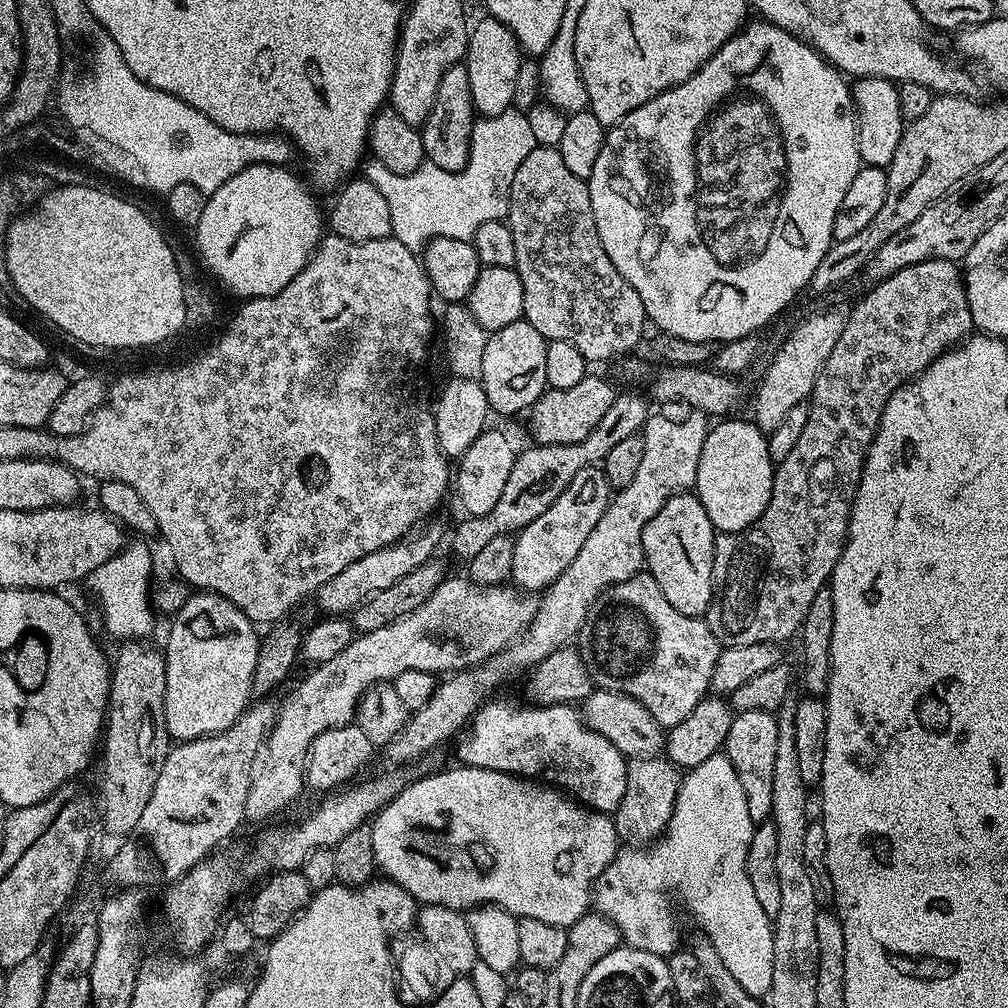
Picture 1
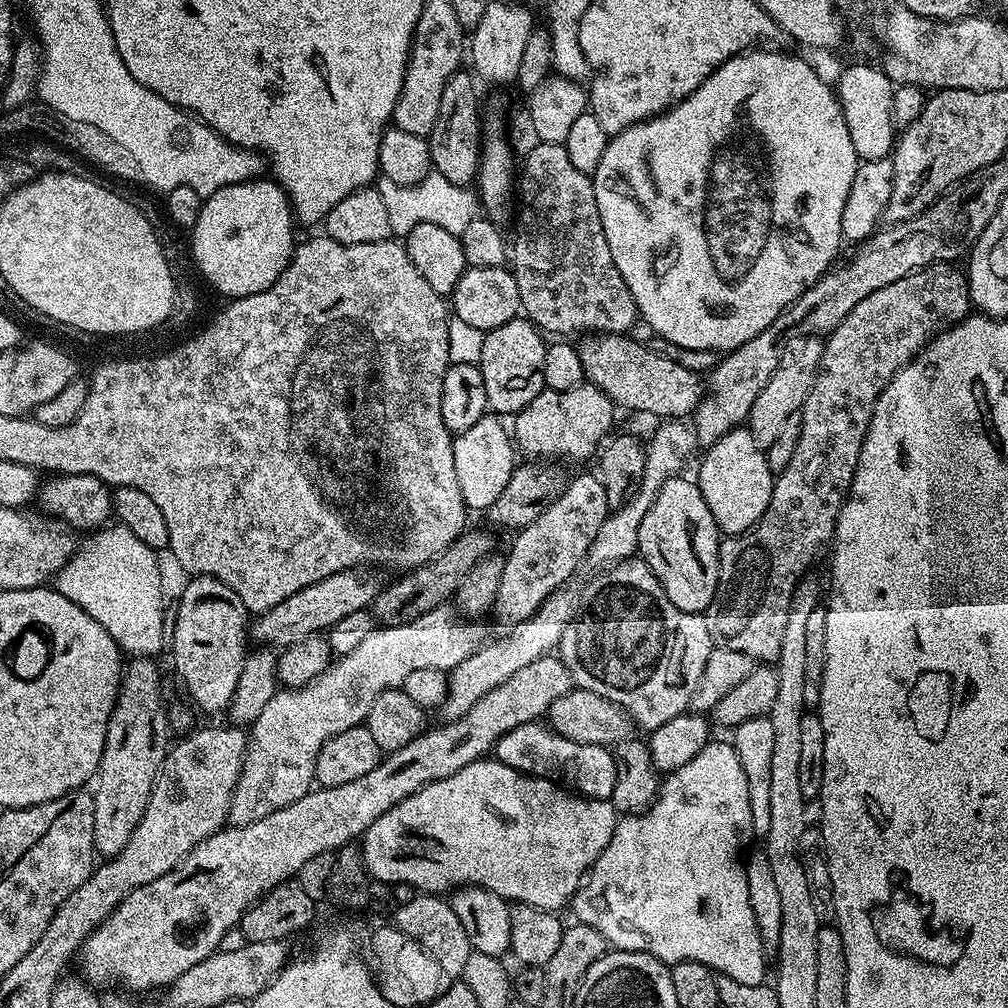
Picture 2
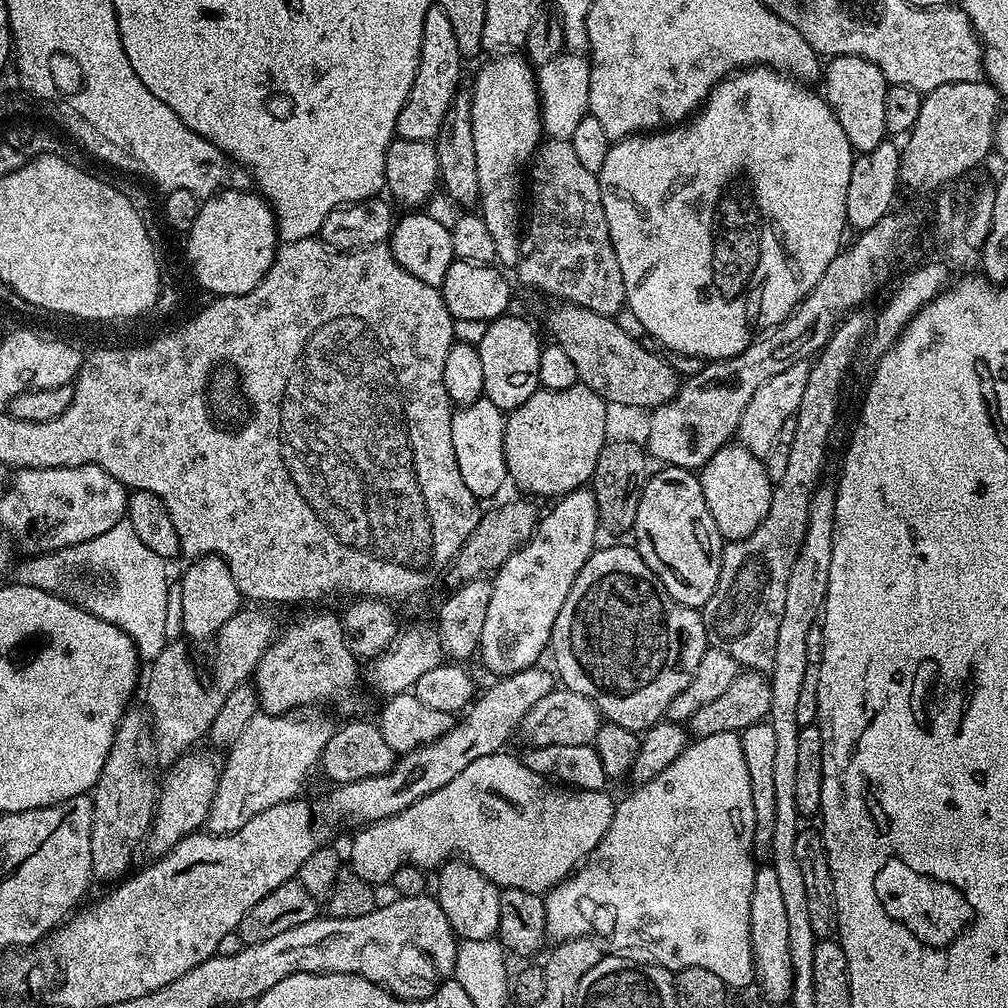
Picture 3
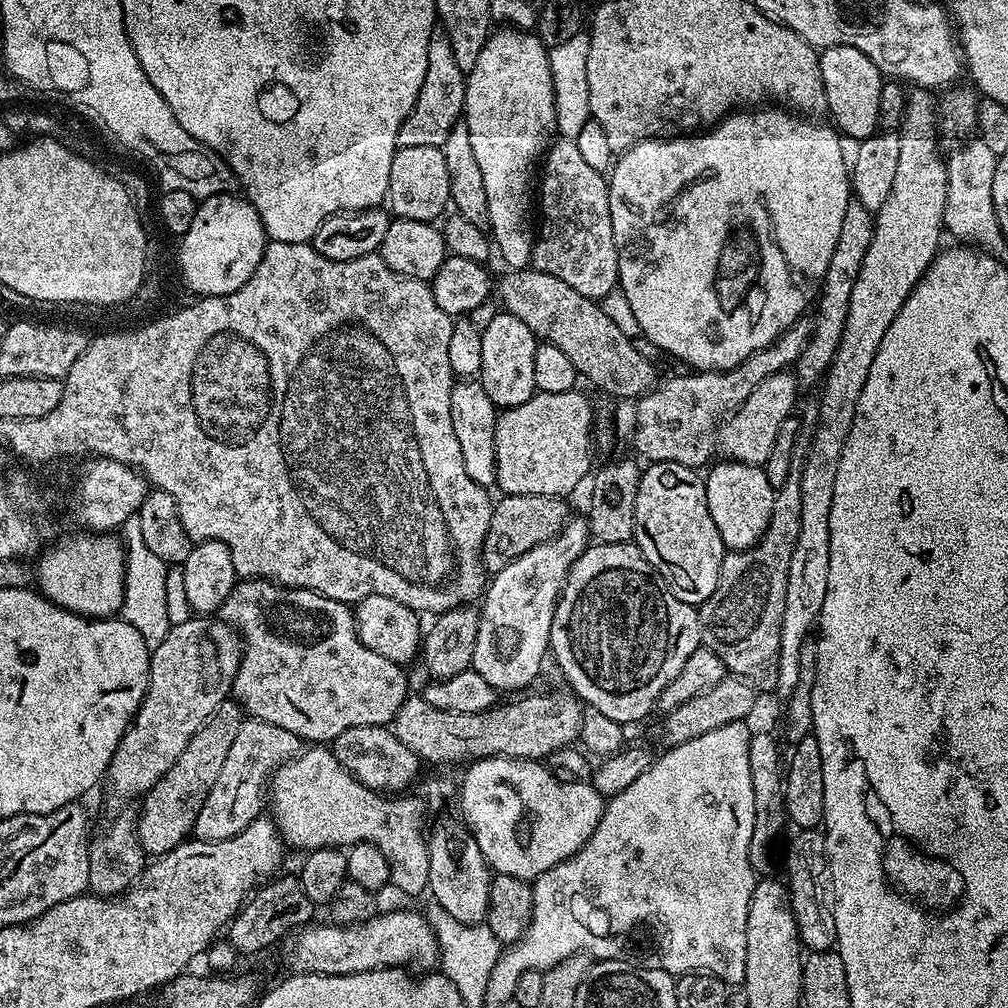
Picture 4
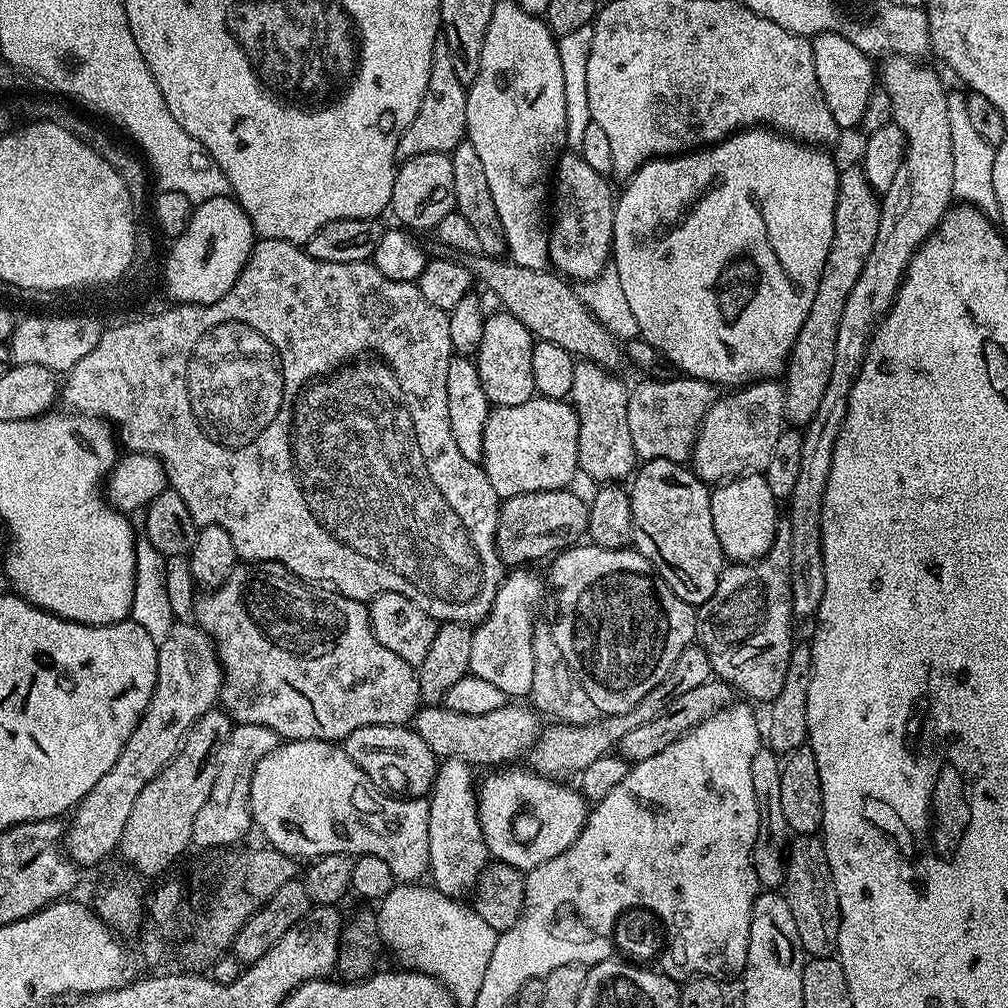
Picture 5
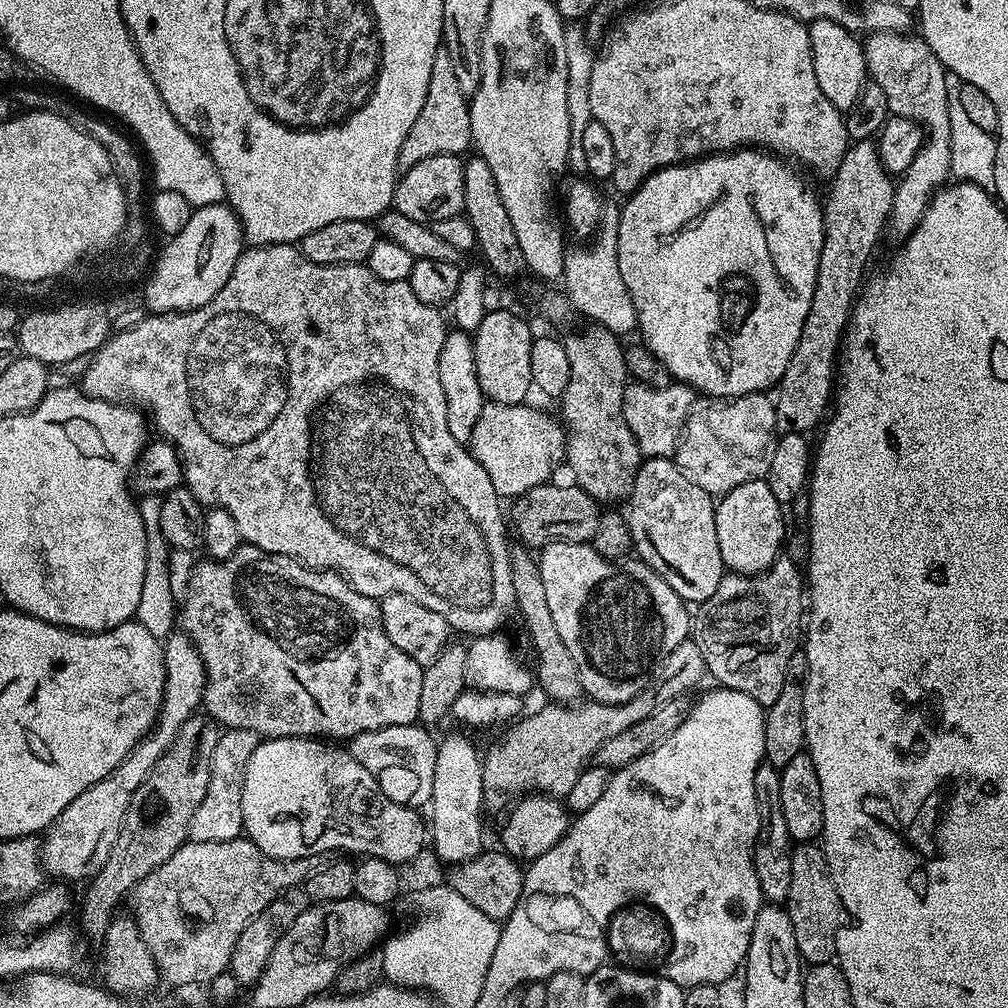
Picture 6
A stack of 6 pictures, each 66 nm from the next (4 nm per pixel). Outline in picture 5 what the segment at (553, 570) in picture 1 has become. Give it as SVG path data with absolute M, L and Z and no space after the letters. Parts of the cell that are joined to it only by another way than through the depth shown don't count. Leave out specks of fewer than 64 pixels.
M516 566L505 575L496 591L488 617L475 625L470 642L469 673L498 686L498 690L502 690L509 698L527 697L534 682L532 626L537 623L538 616L532 608L539 606L544 588L546 592L546 584L540 581L538 573L530 569L528 566Z

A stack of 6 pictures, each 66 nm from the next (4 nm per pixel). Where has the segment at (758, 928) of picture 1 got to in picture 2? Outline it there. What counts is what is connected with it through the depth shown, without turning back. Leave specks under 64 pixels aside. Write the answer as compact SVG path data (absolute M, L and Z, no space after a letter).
M713 739L709 742L706 747L702 750L698 750L698 754L694 754L694 758L690 758L690 762L686 762L686 766L682 766L676 772L667 773L663 777L662 783L660 785L660 791L656 793L656 799L652 801L651 805L644 809L643 812L639 814L624 814L619 817L616 821L616 829L614 830L614 834L610 838L610 842L606 846L606 850L602 850L602 854L596 861L593 862L591 868L588 869L581 885L576 889L576 893L572 895L572 899L570 901L570 909L572 908L572 912L577 921L582 924L589 924L590 926L594 926L598 930L598 934L602 934L604 939L608 941L609 945L613 949L622 951L622 952L649 952L654 958L658 958L663 964L667 964L669 966L686 962L687 960L693 960L694 962L704 963L706 967L710 968L716 974L722 976L729 976L730 978L734 978L734 982L742 982L742 986L758 986L759 984L765 983L766 977L764 975L769 975L770 972L770 960L764 957L764 952L766 952L766 946L762 942L762 938L760 937L760 931L758 930L758 926L756 925L756 919L754 918L754 910L750 910L750 902L748 901L748 891L746 890L746 874L744 873L745 861L740 860L740 851L743 850L744 847L747 846L748 840L751 841L753 839L752 834L752 819L750 818L750 790L746 790L746 773L742 771L742 762L738 762L738 754L731 746L731 743L727 739L724 740L716 740Z

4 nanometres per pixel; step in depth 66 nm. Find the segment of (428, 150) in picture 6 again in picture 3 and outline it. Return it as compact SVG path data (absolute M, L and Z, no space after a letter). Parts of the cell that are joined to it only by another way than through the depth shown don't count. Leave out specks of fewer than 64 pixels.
M439 6L426 10L426 22L422 24L418 74L414 74L414 86L410 86L410 94L396 119L396 136L399 139L414 142L435 141L457 92L462 88L460 63L462 57L458 50L458 41L454 38L450 18L446 18L446 10Z

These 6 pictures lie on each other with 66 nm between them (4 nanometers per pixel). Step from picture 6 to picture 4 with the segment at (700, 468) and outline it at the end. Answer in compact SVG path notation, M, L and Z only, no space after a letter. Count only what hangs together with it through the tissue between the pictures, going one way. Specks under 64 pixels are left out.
M785 370L766 378L742 407L720 425L718 429L718 452L723 459L737 460L743 464L763 466L770 458L770 450L774 450L774 438L778 438L778 430L782 422L793 415L792 407L796 404L796 388L798 381L791 371Z

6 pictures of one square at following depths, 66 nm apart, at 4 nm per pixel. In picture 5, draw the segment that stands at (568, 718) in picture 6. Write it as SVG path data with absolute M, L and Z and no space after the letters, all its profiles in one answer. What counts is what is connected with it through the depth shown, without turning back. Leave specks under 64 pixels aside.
M693 642L689 648L682 650L682 654L678 654L678 662L674 662L667 678L658 682L658 686L654 686L654 690L650 690L650 694L646 694L646 698L642 698L642 702L634 706L634 710L601 719L595 724L553 723L553 728L545 727L541 731L540 737L527 753L527 763L531 771L547 776L550 780L560 780L568 778L564 776L572 775L575 777L583 772L586 766L590 766L590 762L598 762L598 758L609 755L614 746L619 745L620 739L630 734L630 730L634 730L634 726L642 726L642 722L650 722L650 718L658 718L658 714L666 710L674 697L686 694L686 690L694 690L694 686L702 686L702 682L713 679L713 676L712 663L706 650L700 647L699 643Z

